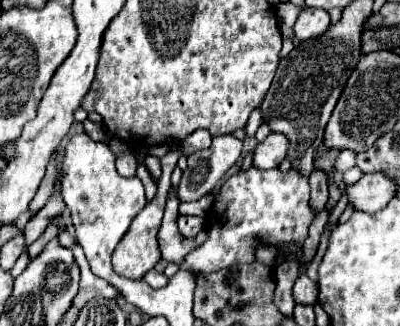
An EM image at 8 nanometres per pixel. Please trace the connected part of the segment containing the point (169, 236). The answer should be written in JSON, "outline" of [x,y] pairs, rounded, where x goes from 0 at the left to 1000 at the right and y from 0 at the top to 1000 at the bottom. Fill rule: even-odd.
{"outline":[[[428,598],[413,635],[403,702],[398,702],[398,764],[413,801],[433,801],[448,813],[473,770],[483,770],[493,752],[513,739],[513,709],[498,715],[493,733],[458,727],[443,702],[443,635],[448,635],[448,617],[438,598]]]}

